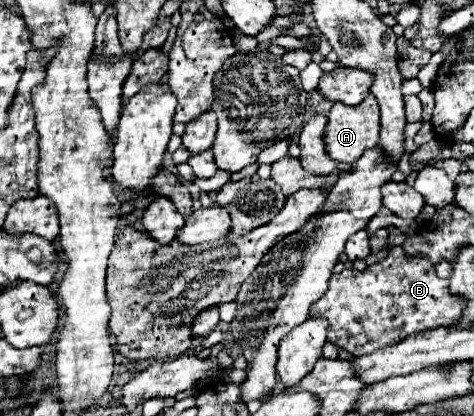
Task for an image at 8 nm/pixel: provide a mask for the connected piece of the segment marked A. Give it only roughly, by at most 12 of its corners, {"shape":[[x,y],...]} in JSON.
{"shape":[[373,94],[333,104],[323,140],[333,160],[357,162],[379,142]]}

